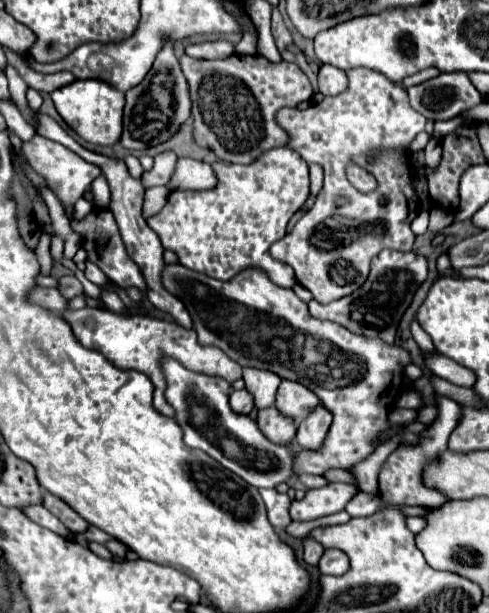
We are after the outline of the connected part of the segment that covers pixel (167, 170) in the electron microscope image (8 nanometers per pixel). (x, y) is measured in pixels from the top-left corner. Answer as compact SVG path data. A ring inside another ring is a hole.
M173 152L157 154L155 156L155 166L141 176L143 186L145 188L151 188L151 186L167 186L169 184L169 178L175 172L175 164L177 164L177 156Z

